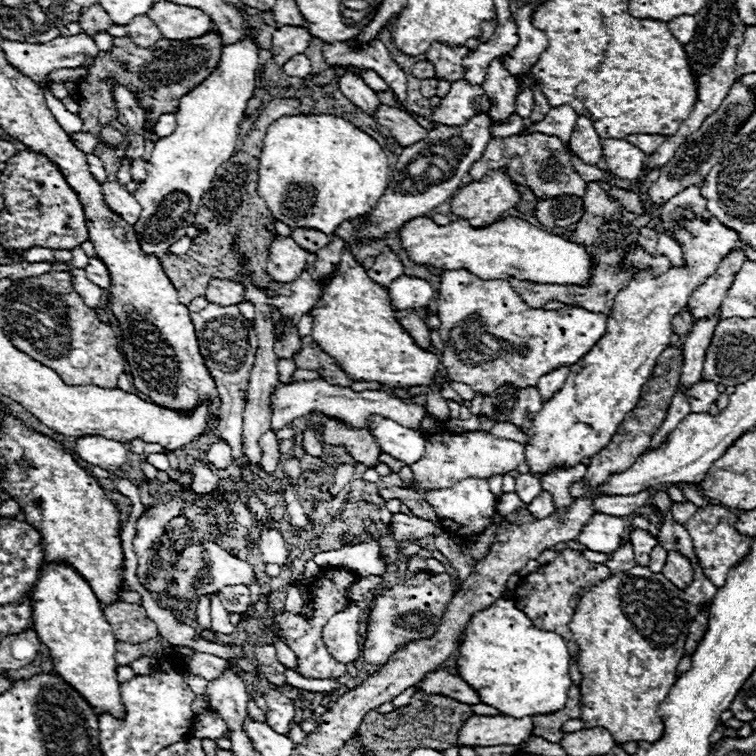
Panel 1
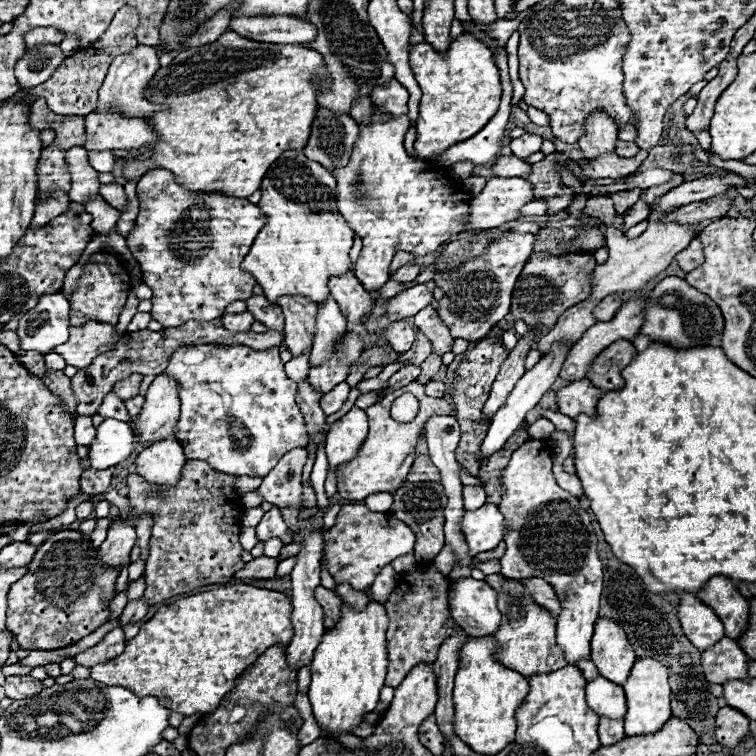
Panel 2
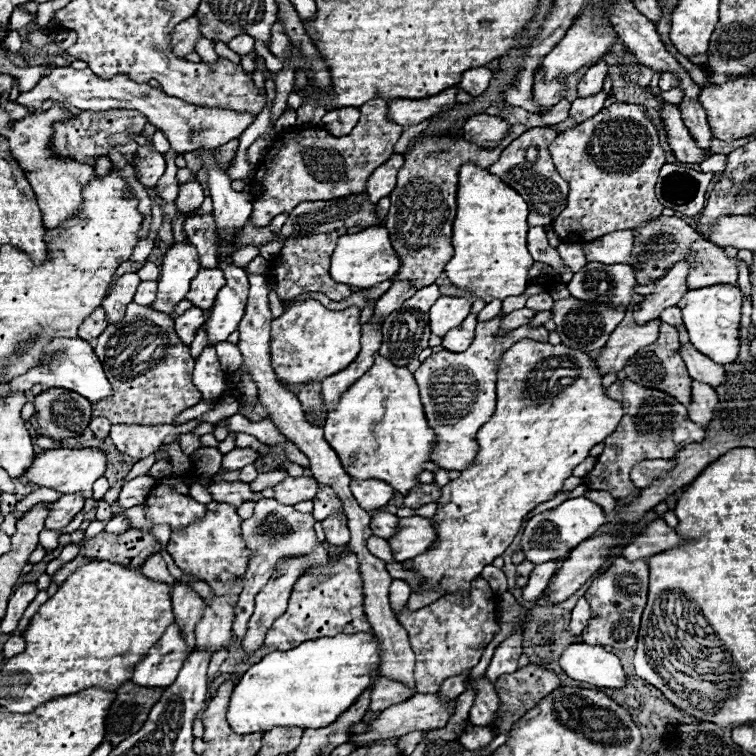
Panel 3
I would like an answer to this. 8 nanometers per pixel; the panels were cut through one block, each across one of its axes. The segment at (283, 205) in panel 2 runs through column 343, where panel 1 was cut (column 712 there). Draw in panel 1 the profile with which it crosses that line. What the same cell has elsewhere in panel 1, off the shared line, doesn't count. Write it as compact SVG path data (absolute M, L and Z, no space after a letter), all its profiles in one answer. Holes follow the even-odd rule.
M688 186L686 190L682 190L674 198L670 198L666 204L658 206L658 216L660 216L662 224L666 224L668 234L674 236L682 248L684 266L682 268L670 266L660 276L654 276L650 268L634 274L634 278L628 282L626 290L622 290L622 294L618 294L618 298L612 306L614 316L608 318L606 334L594 344L594 350L590 350L590 354L580 358L578 364L572 366L572 370L566 378L566 386L562 386L562 390L558 394L554 394L554 398L550 402L544 404L544 408L536 414L532 428L524 430L530 438L530 442L526 444L526 452L528 452L526 464L530 466L530 470L536 476L554 468L554 466L576 466L576 462L582 462L586 456L594 456L602 446L606 446L610 442L610 438L616 434L624 416L640 400L642 386L650 380L650 376L656 368L658 356L662 354L662 350L666 350L670 346L672 318L680 310L688 310L690 292L694 288L698 288L710 274L714 274L718 264L726 258L726 254L730 254L734 250L736 242L740 240L740 236L732 228L726 228L716 218L710 218L708 222L702 220L704 198L702 198L700 188L702 186Z

